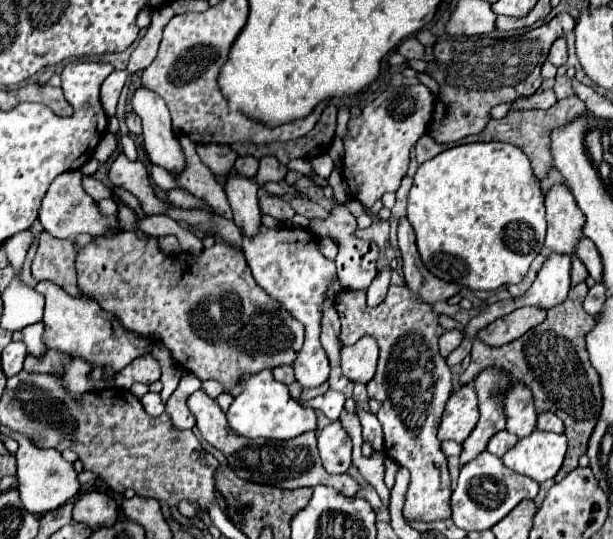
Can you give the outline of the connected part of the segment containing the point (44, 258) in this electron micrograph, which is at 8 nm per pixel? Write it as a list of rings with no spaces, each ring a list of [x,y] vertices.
[[[46,232],[40,234],[40,246],[32,262],[32,276],[36,280],[50,280],[64,288],[68,294],[78,296],[76,270],[74,270],[76,246],[72,240],[56,240]]]

